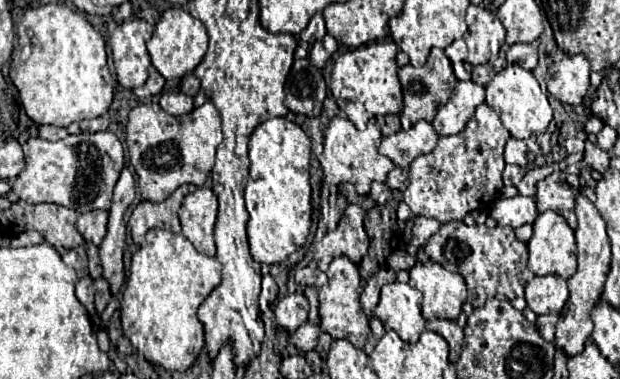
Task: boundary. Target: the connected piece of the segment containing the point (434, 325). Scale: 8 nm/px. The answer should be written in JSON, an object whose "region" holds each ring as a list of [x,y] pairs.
{"region":[[[431,320],[427,322],[427,330],[441,334],[449,344],[449,360],[457,362],[463,346],[463,330],[453,320]]]}

